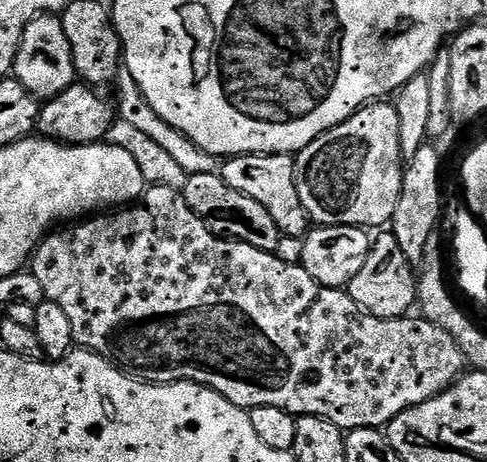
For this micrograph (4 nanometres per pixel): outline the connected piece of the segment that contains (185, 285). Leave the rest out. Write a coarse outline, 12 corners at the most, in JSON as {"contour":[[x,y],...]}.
{"contour":[[182,193],[48,233],[75,346],[250,412],[386,427],[458,382]]}

